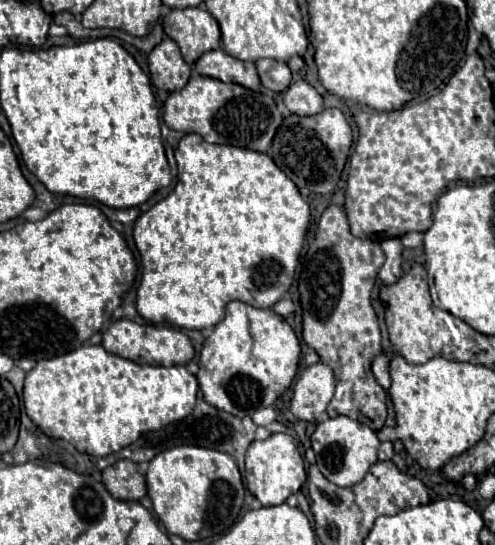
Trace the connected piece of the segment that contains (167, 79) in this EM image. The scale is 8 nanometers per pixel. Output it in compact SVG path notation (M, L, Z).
M164 37L148 55L150 79L158 89L176 91L190 79L190 65L182 59L182 53L170 37Z

